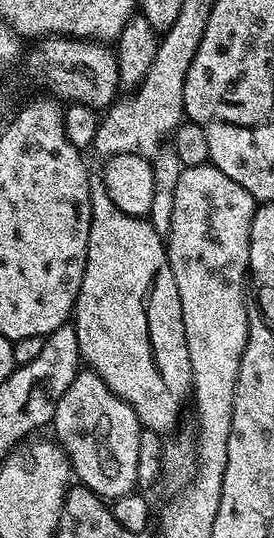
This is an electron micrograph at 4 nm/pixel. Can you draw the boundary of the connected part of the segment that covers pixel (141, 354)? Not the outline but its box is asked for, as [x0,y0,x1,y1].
[71,185,183,433]

